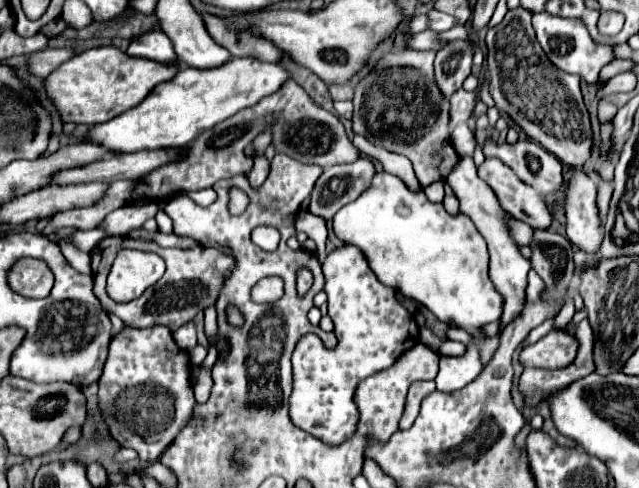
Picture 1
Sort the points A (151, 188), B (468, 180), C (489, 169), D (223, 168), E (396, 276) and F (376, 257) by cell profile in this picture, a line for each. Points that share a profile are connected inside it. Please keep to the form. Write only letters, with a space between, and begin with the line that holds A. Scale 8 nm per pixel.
A D
B
C
E F

